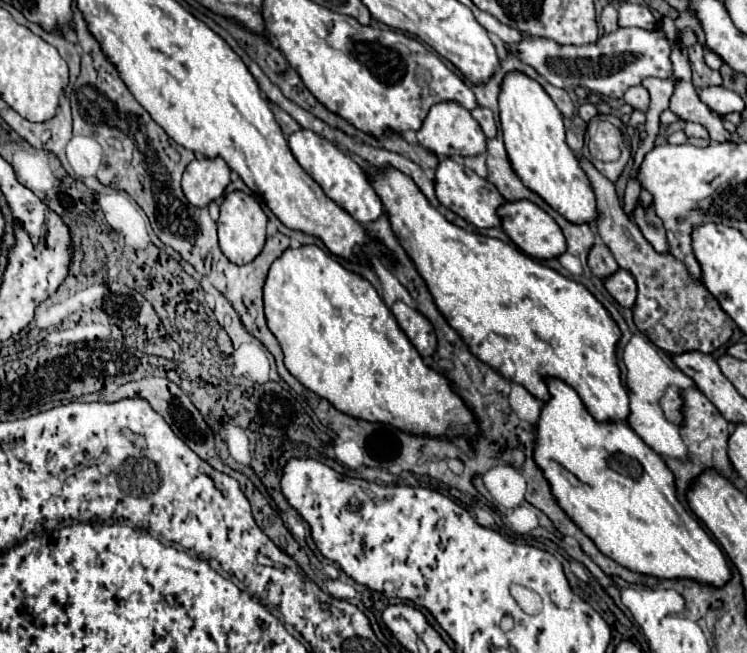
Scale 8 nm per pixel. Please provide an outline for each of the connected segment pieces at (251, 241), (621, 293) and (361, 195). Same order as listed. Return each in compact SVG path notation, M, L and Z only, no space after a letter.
M231 191L225 195L221 203L221 215L217 219L217 233L219 233L219 247L229 261L237 265L251 263L265 245L265 237L267 237L265 227L267 227L267 215L263 213L255 197L243 191Z
M617 269L613 275L603 279L605 289L609 291L609 295L621 305L621 307L633 307L635 305L635 297L637 297L637 285L635 279L631 277L631 273L627 273L627 269Z
M299 129L299 131L291 133L287 143L289 143L293 157L303 167L303 171L307 171L313 177L313 181L325 191L325 195L331 201L335 201L341 209L345 209L355 221L359 221L361 225L367 225L367 223L379 219L379 215L383 213L381 199L377 197L375 189L367 181L365 171L353 159L349 159L345 153L341 153L331 141L327 141L325 137L313 133L309 129Z

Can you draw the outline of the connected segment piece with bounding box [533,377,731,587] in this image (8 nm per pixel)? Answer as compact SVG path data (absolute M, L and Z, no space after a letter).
M545 379L549 389L549 401L545 401L539 421L535 425L535 449L533 459L549 481L551 495L557 505L565 511L579 529L597 545L597 549L617 561L619 565L653 575L657 579L695 579L703 583L713 583L717 587L725 585L731 577L729 563L721 547L701 529L701 523L677 501L673 473L667 469L663 459L643 443L643 439L621 421L595 421L583 407L579 395L559 379Z

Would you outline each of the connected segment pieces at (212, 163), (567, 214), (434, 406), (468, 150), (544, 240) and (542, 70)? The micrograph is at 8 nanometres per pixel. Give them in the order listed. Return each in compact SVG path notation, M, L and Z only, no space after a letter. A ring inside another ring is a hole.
M221 157L195 159L183 173L183 193L195 207L207 207L209 201L223 195L229 179L229 167Z
M509 71L503 77L499 91L499 117L505 137L505 149L519 179L541 195L555 211L571 223L589 223L597 217L595 195L587 175L579 167L575 153L565 143L565 123L561 111L545 89L531 77L519 71Z
M317 245L289 247L273 261L263 287L263 303L267 325L283 349L289 373L341 413L431 437L445 437L447 429L453 435L465 435L467 439L477 435L477 423L471 411L453 393L449 381L421 361L375 287L361 275L345 269Z
M443 101L437 103L429 109L427 117L423 119L423 125L417 131L417 141L427 147L429 151L433 151L435 155L461 155L461 157L475 157L479 153L485 151L485 137L483 131L479 129L479 123L471 117L471 113L467 109L463 109L463 105L459 105L457 101Z
M505 201L499 209L497 215L501 219L503 231L511 237L511 241L527 255L535 259L553 259L565 253L565 241L559 225L553 221L551 215L547 215L539 205L533 201Z
M639 27L617 29L615 33L603 35L591 45L559 45L549 39L525 37L517 47L519 59L531 65L539 75L543 75L555 87L587 87L603 97L621 99L629 87L641 85L645 77L671 79L671 43L663 37L663 29L653 31Z

